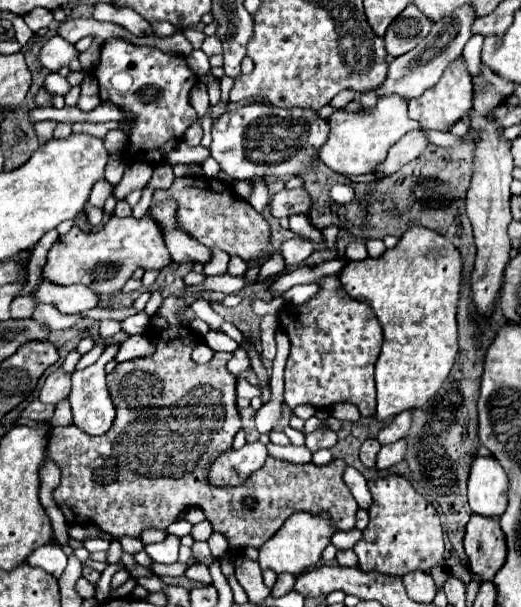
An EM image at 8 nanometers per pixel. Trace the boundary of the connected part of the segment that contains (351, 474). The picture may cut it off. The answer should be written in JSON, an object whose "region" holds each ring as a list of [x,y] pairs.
{"region":[[[351,466],[345,468],[345,474],[343,476],[345,476],[345,484],[349,486],[351,494],[355,496],[359,508],[369,510],[369,506],[371,506],[371,492],[367,488],[367,480],[355,468],[351,468]]]}

